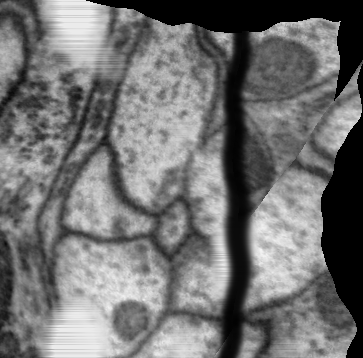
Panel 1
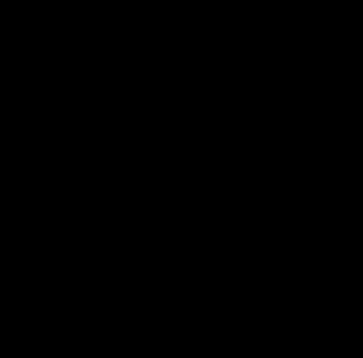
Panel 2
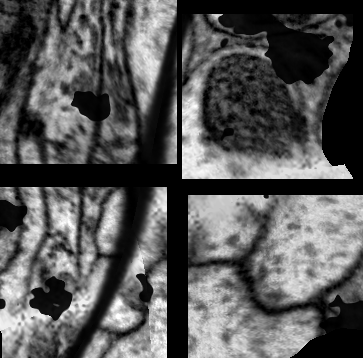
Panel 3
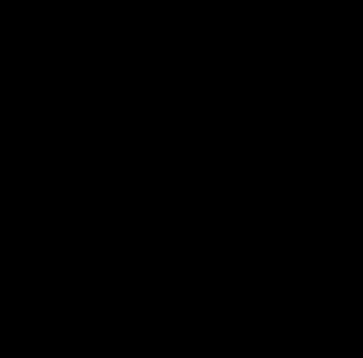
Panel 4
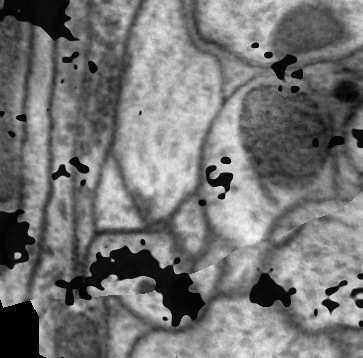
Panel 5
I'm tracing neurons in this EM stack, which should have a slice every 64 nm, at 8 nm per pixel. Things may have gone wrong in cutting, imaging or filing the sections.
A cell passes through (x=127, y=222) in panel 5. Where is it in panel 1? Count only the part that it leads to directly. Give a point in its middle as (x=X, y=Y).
(x=95, y=208)

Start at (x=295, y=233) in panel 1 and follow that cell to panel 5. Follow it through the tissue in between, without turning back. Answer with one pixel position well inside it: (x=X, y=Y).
(x=338, y=274)

